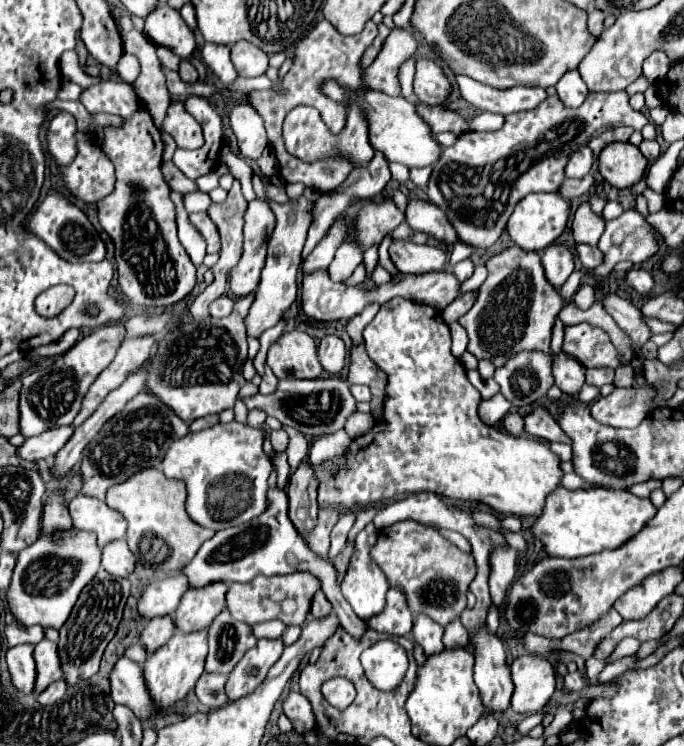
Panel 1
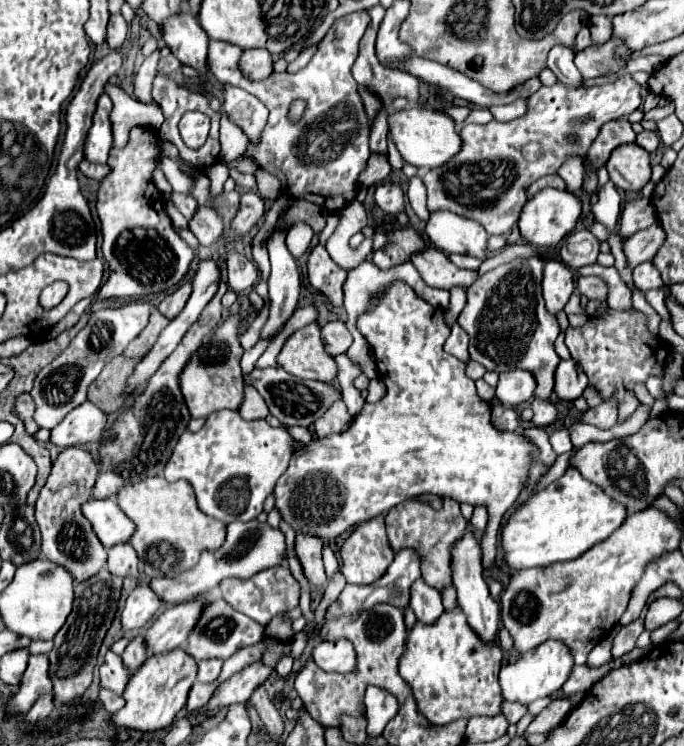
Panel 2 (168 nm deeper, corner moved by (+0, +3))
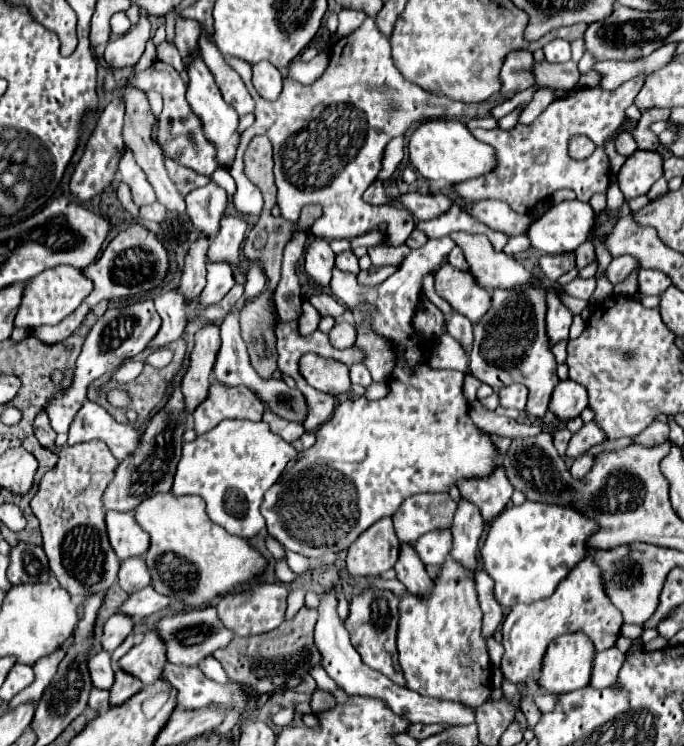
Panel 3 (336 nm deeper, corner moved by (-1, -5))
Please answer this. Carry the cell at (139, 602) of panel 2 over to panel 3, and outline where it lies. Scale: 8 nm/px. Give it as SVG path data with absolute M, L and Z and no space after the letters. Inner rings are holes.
M117 613L113 615L107 623L105 623L105 629L103 629L103 649L107 653L113 653L113 649L125 641L125 637L129 633L133 633L137 621L129 615L123 615L123 613Z

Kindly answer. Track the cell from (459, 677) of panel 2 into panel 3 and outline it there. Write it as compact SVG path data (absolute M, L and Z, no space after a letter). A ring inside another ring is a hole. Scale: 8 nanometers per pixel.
M451 557L445 559L431 597L419 599L405 593L399 613L399 665L411 691L441 701L457 701L471 709L491 699L491 659L487 641L481 633L483 613L477 601L475 583Z

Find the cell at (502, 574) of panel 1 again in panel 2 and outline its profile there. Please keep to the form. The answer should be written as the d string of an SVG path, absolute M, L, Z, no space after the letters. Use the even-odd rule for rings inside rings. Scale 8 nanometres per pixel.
M476 505L474 507L474 513L472 513L472 519L470 519L470 525L478 531L486 529L486 523L488 523L488 513L486 513L486 507L482 505Z

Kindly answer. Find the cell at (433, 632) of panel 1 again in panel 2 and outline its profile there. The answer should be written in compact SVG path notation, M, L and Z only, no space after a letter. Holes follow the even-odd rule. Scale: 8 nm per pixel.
M416 579L410 587L410 607L416 617L426 623L434 623L442 615L442 595L438 589L426 585L426 581Z

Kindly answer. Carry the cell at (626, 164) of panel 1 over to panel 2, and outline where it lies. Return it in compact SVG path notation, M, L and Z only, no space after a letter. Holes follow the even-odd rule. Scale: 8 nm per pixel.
M636 143L620 145L608 159L608 173L618 189L640 191L650 181L650 153Z

